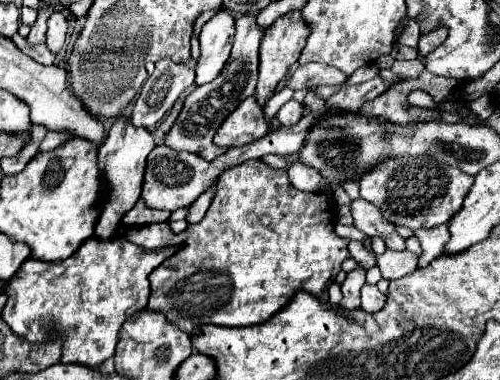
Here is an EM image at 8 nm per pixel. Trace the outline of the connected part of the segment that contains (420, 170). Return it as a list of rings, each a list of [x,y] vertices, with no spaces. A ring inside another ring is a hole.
[[[406,155],[378,163],[378,167],[370,169],[370,173],[362,175],[358,187],[360,197],[376,205],[390,223],[416,231],[420,227],[428,229],[446,223],[462,207],[462,201],[468,195],[472,183],[474,177],[458,171],[458,167],[438,163],[426,155]]]

